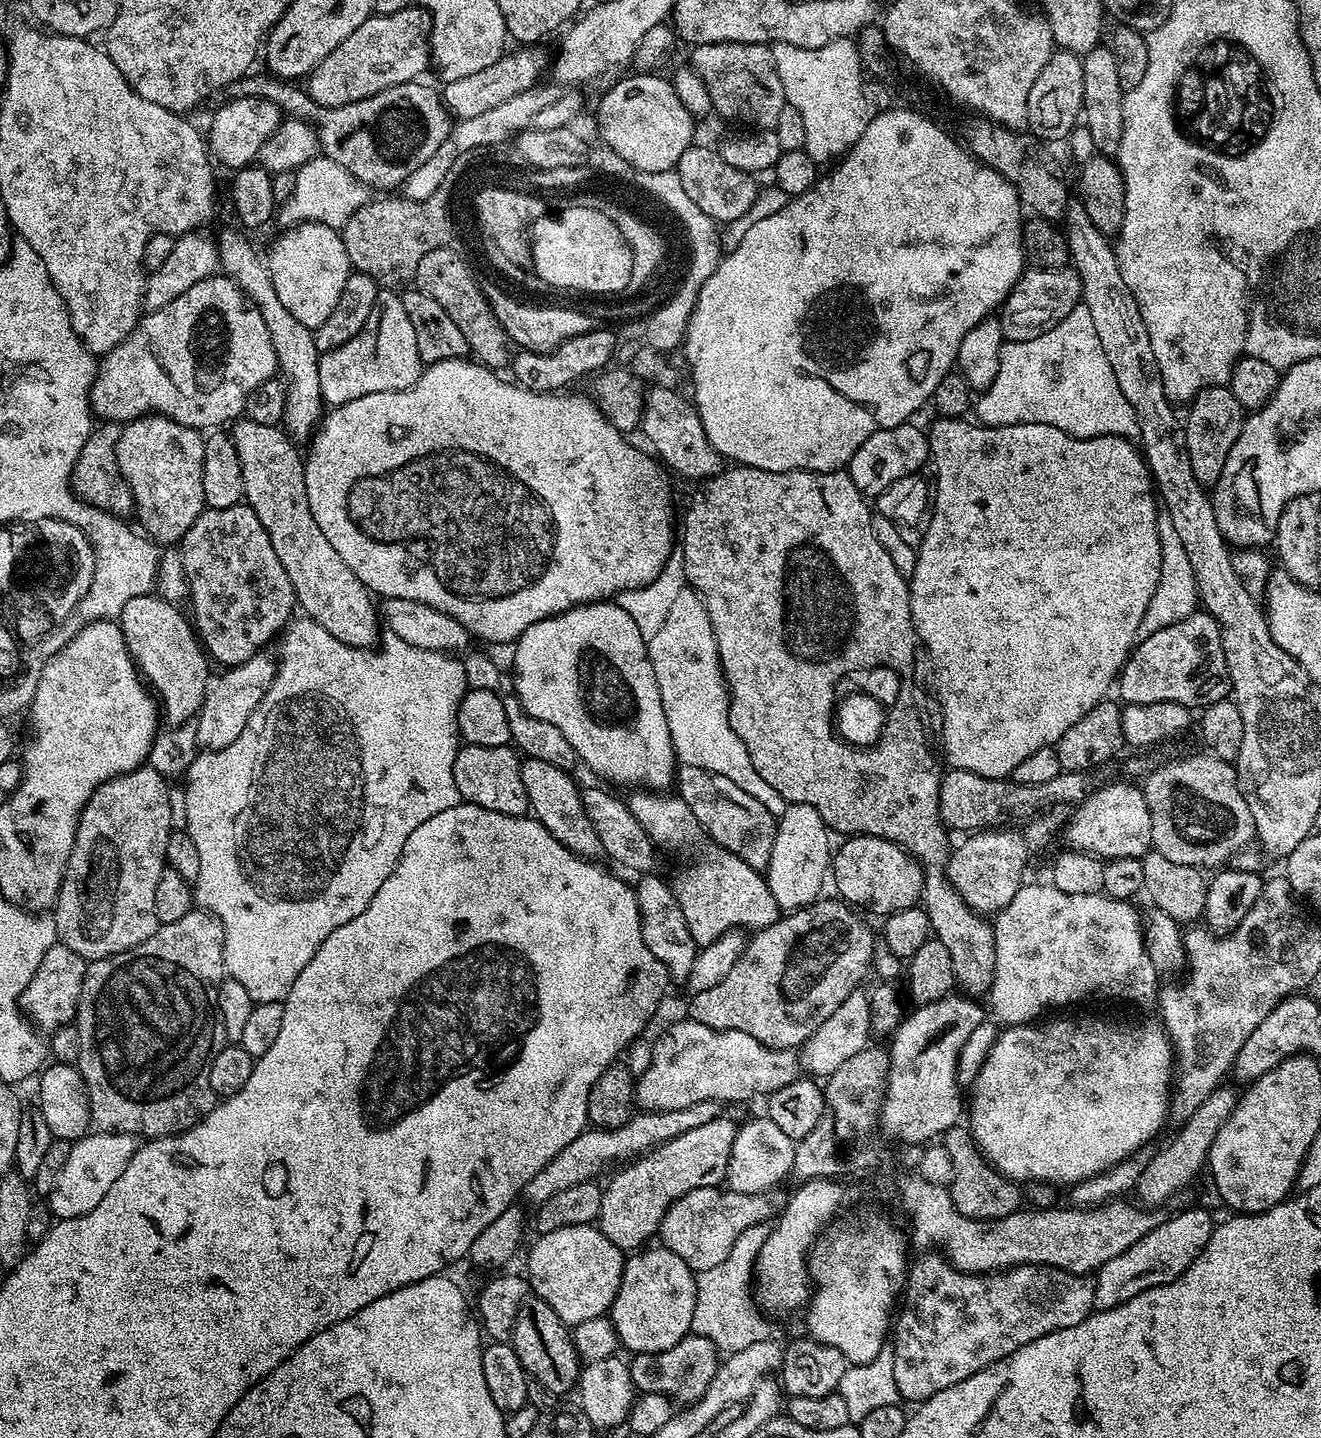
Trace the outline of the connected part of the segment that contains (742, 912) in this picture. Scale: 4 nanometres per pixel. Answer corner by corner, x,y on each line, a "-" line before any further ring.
632,790
627,795
626,803
630,814
638,818
642,830
646,830
646,834
652,839
657,849
664,851
665,848
668,852
692,852
692,864
686,865
676,877
671,878
670,885
677,898
678,906
681,907
686,926
697,946
714,942
733,930
749,930
748,928
759,930
780,919
782,909
771,894
765,877
757,869
746,866
742,858
738,858
732,852
727,852
725,848
720,847
715,840
711,839
698,822
698,818
694,818
694,810
686,806
686,802
679,794
669,794
664,790

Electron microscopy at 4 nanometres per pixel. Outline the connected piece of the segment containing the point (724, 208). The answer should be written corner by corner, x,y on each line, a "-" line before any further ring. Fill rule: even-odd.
715,147
688,148
678,158
674,171
682,180
687,196
698,205
698,210
715,220
717,225
724,226
742,219
756,204
756,184
752,181
755,179
722,159

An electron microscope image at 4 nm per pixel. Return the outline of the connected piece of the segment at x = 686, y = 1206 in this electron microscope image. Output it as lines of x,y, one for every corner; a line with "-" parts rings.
720,1186
688,1191
673,1201
660,1224
659,1237
663,1247
678,1254
695,1272
718,1266
730,1254
735,1239
750,1226
765,1225
778,1213
782,1198
775,1191
758,1194
738,1194

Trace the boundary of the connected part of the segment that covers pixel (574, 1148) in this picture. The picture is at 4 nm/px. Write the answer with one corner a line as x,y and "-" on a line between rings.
717,1101
694,1102
694,1106
686,1106
686,1110
666,1110
665,1112
637,1111
632,1119
617,1128
589,1127
570,1146
566,1146
559,1154
554,1154
538,1174
534,1174
530,1185
533,1205
539,1206
546,1198
554,1198
554,1194
567,1190
569,1186
578,1186
578,1182
586,1182
599,1177
599,1172
607,1164
615,1160
628,1162
633,1158
652,1151
659,1144
678,1138
678,1134
686,1134
686,1130
695,1130
697,1126
706,1126
706,1122
714,1122
722,1115
722,1108

